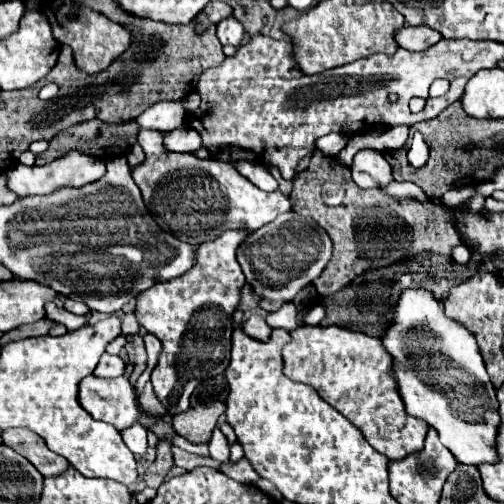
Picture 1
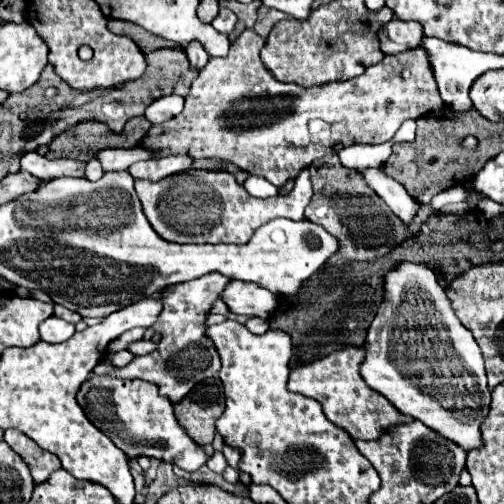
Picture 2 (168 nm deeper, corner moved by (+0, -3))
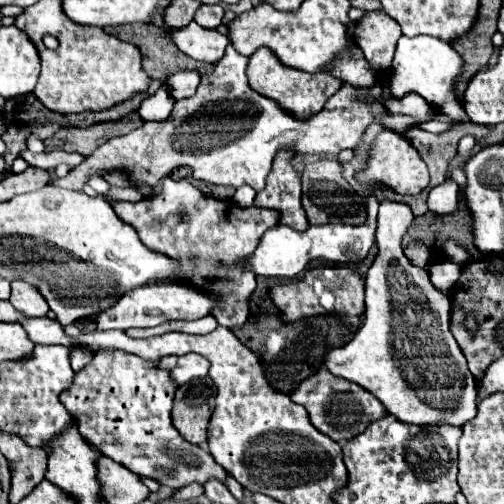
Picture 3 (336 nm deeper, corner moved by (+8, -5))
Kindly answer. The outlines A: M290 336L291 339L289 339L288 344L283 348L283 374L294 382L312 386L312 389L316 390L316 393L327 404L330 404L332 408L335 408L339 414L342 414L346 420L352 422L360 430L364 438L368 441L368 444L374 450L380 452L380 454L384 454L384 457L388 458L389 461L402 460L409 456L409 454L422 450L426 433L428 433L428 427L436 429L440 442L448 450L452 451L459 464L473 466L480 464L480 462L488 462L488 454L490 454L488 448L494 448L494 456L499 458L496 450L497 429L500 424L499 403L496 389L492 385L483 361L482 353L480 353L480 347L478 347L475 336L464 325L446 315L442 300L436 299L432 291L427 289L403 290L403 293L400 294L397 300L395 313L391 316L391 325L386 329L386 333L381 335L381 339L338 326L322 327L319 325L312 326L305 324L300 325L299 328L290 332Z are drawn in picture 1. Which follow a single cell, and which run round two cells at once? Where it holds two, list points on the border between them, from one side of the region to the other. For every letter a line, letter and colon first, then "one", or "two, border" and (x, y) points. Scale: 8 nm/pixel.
A: two, border (381, 339), (381, 345), (391, 355), (391, 371), (403, 408), (429, 426)

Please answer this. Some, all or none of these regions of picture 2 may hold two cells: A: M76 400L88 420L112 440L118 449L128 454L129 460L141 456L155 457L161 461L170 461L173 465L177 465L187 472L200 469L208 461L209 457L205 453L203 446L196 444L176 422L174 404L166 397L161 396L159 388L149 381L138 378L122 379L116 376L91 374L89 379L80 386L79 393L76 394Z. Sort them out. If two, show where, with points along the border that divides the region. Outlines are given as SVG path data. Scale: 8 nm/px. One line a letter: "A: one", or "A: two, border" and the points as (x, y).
A: one

